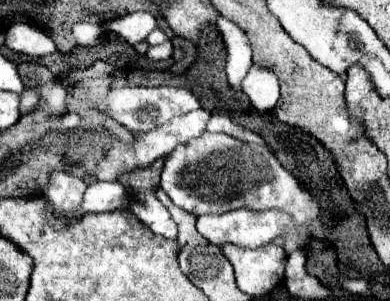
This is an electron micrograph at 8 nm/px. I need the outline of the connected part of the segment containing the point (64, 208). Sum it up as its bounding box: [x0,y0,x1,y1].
[44,171,86,213]

